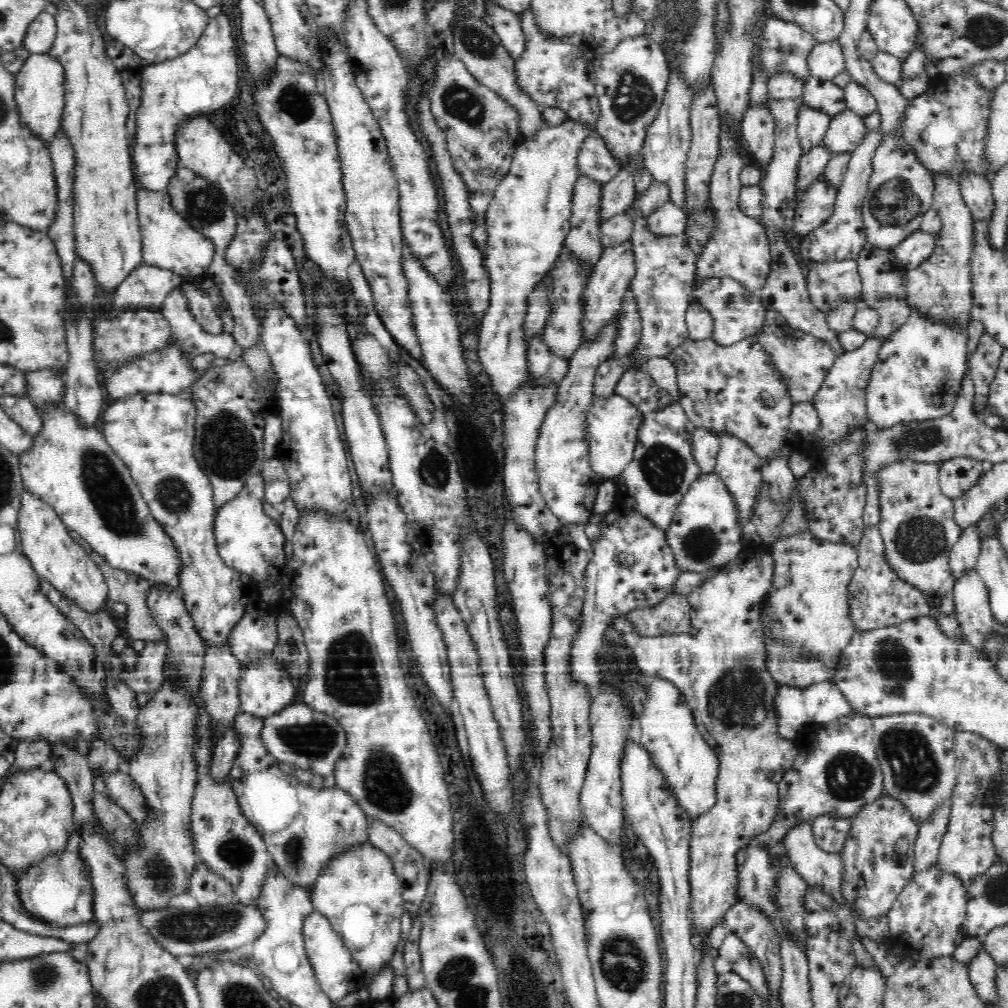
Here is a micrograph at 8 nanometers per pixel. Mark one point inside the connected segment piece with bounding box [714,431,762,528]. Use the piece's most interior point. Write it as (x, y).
(738, 469)

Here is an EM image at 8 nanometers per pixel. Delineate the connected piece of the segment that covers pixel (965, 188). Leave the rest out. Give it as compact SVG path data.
M966 176L965 179L961 180L960 190L974 220L987 226L993 219L994 211L996 211L991 183L986 182L986 179Z

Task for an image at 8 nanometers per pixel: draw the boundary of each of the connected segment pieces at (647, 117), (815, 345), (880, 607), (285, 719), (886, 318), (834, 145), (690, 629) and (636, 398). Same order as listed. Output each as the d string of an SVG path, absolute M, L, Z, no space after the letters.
M643 35L624 40L613 53L593 60L592 65L597 76L595 102L598 103L594 134L604 141L616 167L624 168L640 157L649 128L661 110L671 75L669 60L662 49Z
M772 310L767 313L765 330L758 334L758 338L776 359L778 369L782 369L782 373L789 378L790 386L793 386L794 403L812 401L823 384L837 354L828 344L814 339L806 333L794 330L780 313Z
M867 526L863 539L853 549L856 551L858 568L849 586L849 603L850 616L858 629L870 631L932 616L927 594L906 582L890 564L878 526Z
M304 703L287 705L276 714L263 718L260 732L262 747L276 762L302 768L323 777L333 774L334 766L347 743L346 735L336 720L310 710Z
M866 242L858 255L859 275L862 279L862 306L878 313L878 326L868 335L871 342L883 343L890 338L909 318L910 307L902 300L902 274L905 266L896 258L893 247L882 248L878 244Z
M846 108L833 115L823 143L833 154L853 151L872 131L864 123L864 116Z
M668 595L653 607L632 609L624 615L632 632L641 637L695 635L699 630L691 619L691 606L687 597Z
M642 369L626 370L614 388L614 394L628 398L644 414L664 412L671 406L668 392L659 388Z

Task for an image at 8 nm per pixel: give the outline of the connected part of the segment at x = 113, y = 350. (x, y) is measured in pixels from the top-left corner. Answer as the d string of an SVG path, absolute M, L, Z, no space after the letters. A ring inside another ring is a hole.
M158 310L127 312L115 319L105 313L94 321L94 328L95 361L101 370L104 368L106 360L128 360L130 356L136 356L142 352L152 352L154 348L164 346L166 340L171 336L170 325Z

